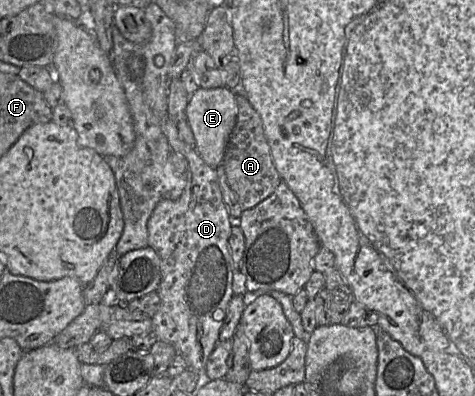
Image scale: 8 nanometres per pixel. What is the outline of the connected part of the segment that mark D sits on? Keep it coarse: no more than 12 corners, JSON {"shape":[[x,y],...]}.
{"shape":[[187,160],[147,222],[161,302],[154,339],[204,375],[234,295],[232,225],[215,167]]}

